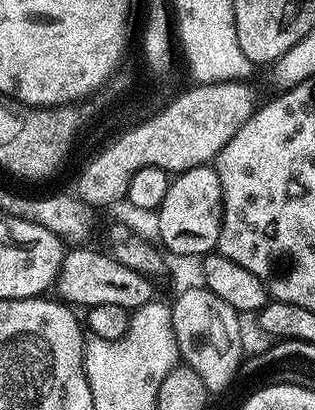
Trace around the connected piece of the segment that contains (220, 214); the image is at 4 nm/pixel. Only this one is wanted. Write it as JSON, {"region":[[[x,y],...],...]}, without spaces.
{"region":[[[211,164],[199,165],[175,174],[156,213],[161,231],[158,241],[167,252],[194,256],[213,252],[224,222],[224,191],[215,168]]]}

